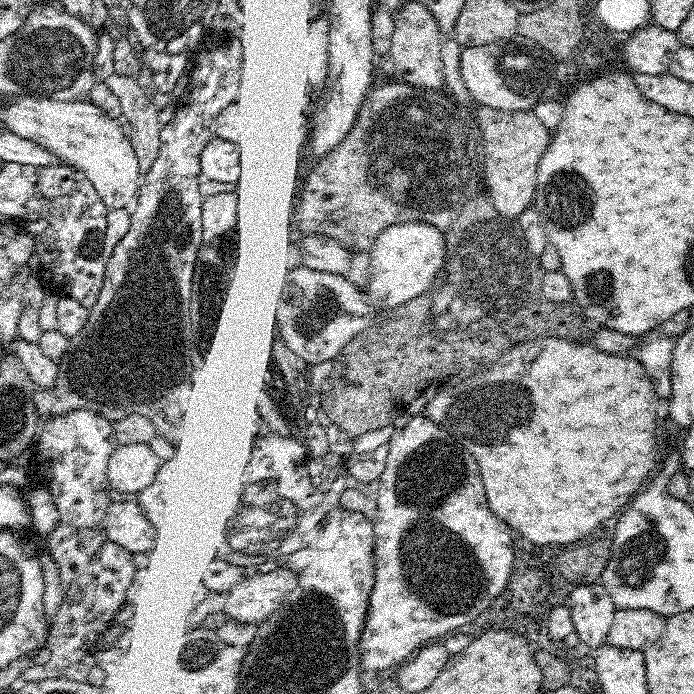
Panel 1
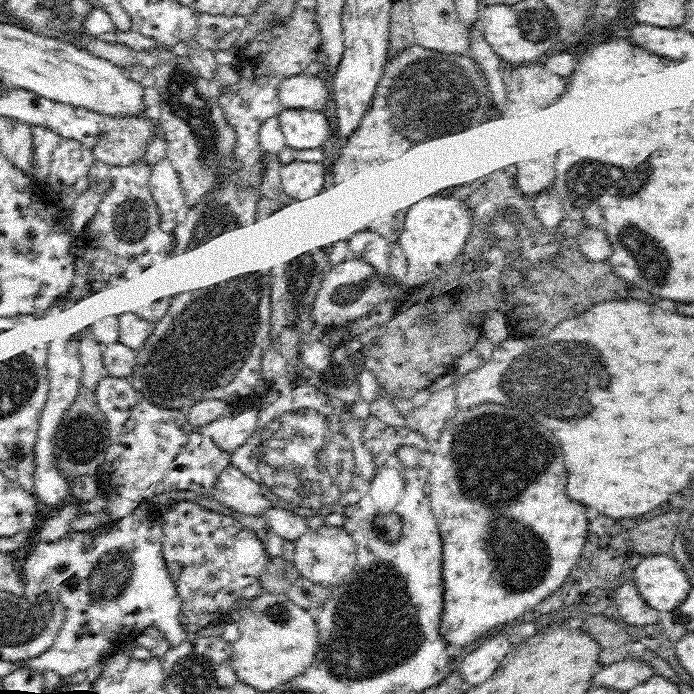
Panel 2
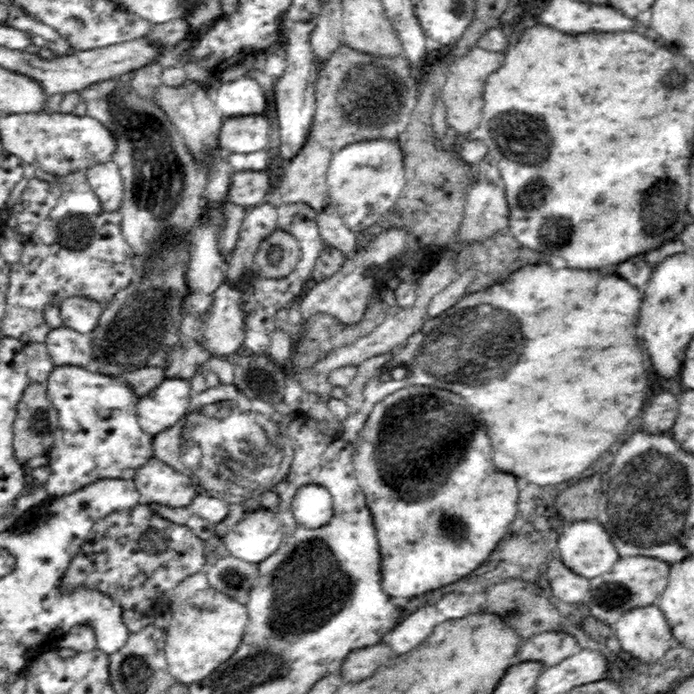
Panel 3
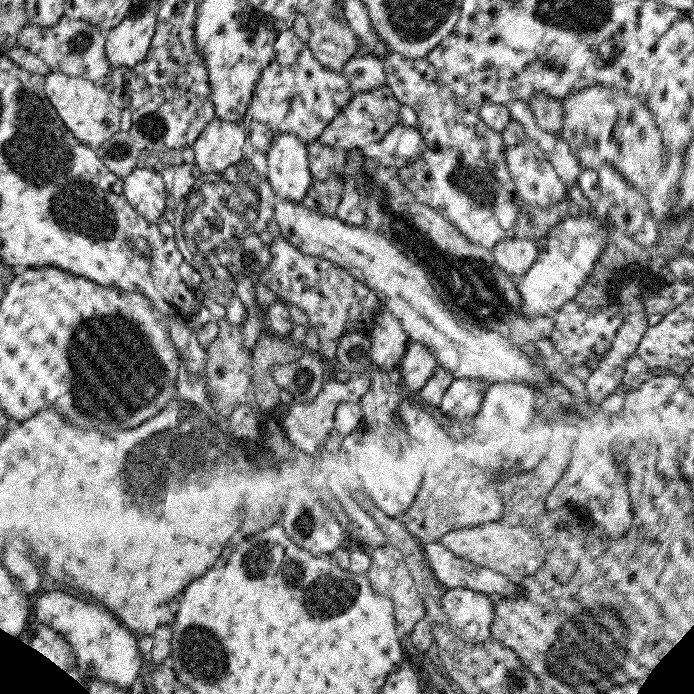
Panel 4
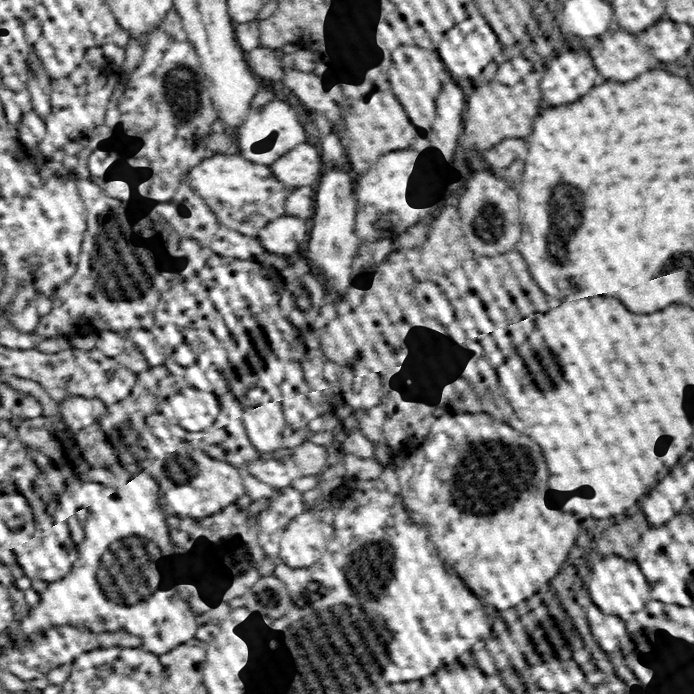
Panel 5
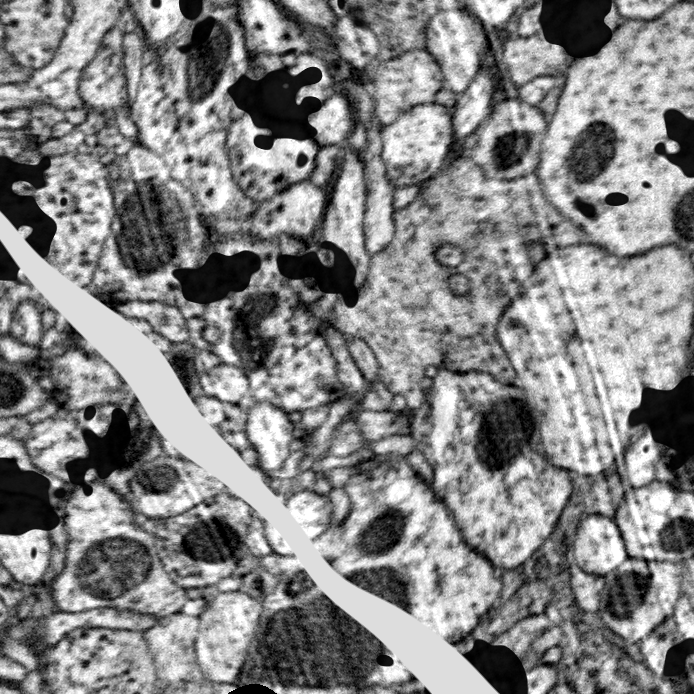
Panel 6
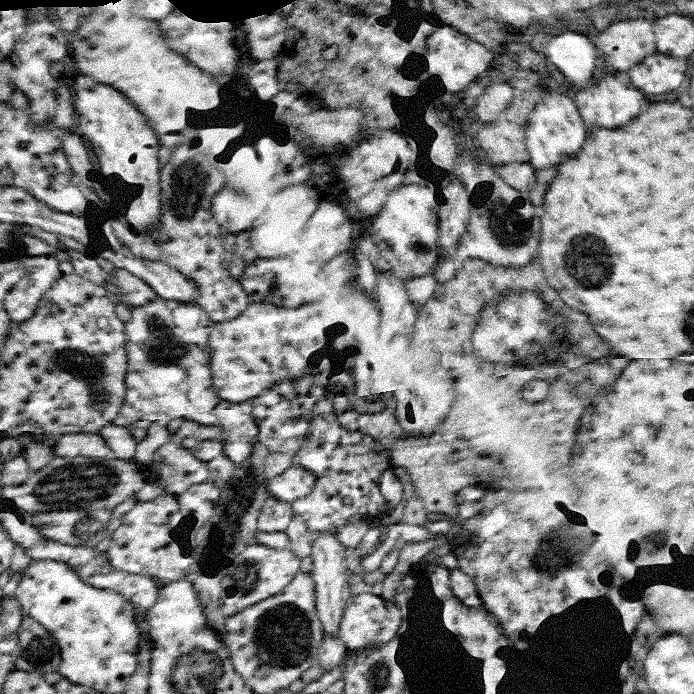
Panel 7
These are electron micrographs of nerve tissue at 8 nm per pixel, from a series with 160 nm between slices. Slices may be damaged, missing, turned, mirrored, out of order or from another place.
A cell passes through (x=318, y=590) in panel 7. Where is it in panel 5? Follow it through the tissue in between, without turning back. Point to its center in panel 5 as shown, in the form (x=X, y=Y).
(x=263, y=420)

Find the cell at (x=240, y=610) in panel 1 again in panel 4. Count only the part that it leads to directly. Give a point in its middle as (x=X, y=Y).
(x=143, y=192)

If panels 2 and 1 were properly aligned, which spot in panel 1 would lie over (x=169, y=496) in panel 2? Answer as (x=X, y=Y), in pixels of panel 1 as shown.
(x=57, y=512)

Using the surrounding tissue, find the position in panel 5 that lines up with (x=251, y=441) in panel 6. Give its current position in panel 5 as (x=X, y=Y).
(x=250, y=450)

